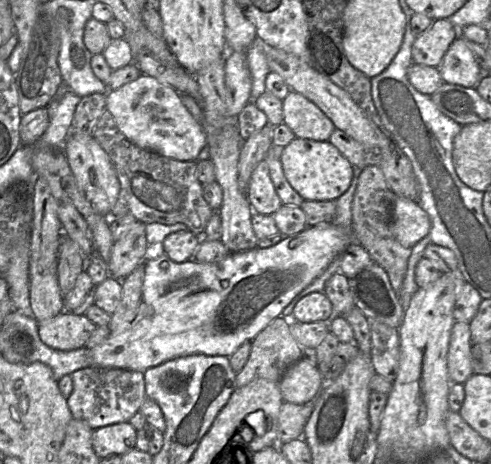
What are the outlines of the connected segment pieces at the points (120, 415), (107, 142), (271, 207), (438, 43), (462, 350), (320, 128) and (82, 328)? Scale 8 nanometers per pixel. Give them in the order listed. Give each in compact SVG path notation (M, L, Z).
M91 366L71 374L73 391L67 399L73 418L93 430L117 423L129 422L146 399L144 373L121 368Z
M108 109L99 118L93 136L108 154L120 182L119 196L110 217L130 214L137 221L145 224L172 225L182 223L195 235L203 236L204 229L215 211L202 195L202 185L196 176L197 161L180 161L138 147L120 131L114 116Z
M266 157L258 163L251 174L247 198L253 213L263 215L273 215L283 205L271 180Z
M449 19L433 20L431 25L414 40L413 62L438 68L448 48L458 36L459 30Z
M456 321L451 330L447 365L451 383L464 384L474 373L471 364L471 332L469 323Z
M290 90L282 100L283 123L296 137L328 141L336 129L333 122L309 99Z
M63 310L57 316L38 323L38 334L50 348L72 351L85 347L96 327L84 314Z

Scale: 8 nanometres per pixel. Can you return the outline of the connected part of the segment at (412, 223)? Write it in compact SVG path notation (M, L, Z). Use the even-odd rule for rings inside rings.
M394 196L391 216L394 237L406 248L412 249L417 242L430 233L430 217L417 201Z

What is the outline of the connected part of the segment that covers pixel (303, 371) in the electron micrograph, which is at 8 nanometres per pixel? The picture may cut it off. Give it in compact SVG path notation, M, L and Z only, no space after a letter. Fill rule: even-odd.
M300 359L284 373L279 388L284 402L299 405L312 401L323 383L318 367Z

